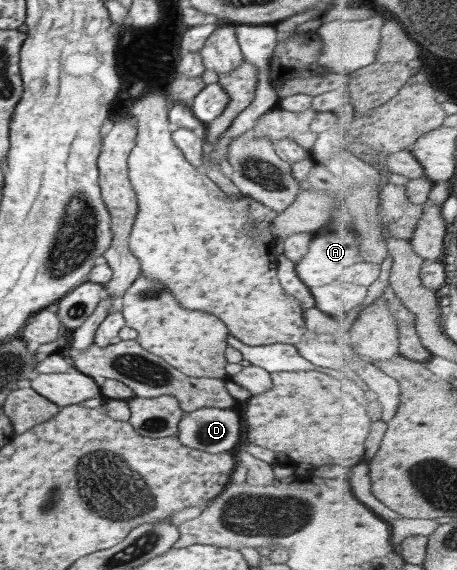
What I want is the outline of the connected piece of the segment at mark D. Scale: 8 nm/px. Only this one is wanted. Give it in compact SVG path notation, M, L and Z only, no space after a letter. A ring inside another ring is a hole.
M202 407L186 412L179 423L182 445L210 454L234 451L240 442L237 409Z

